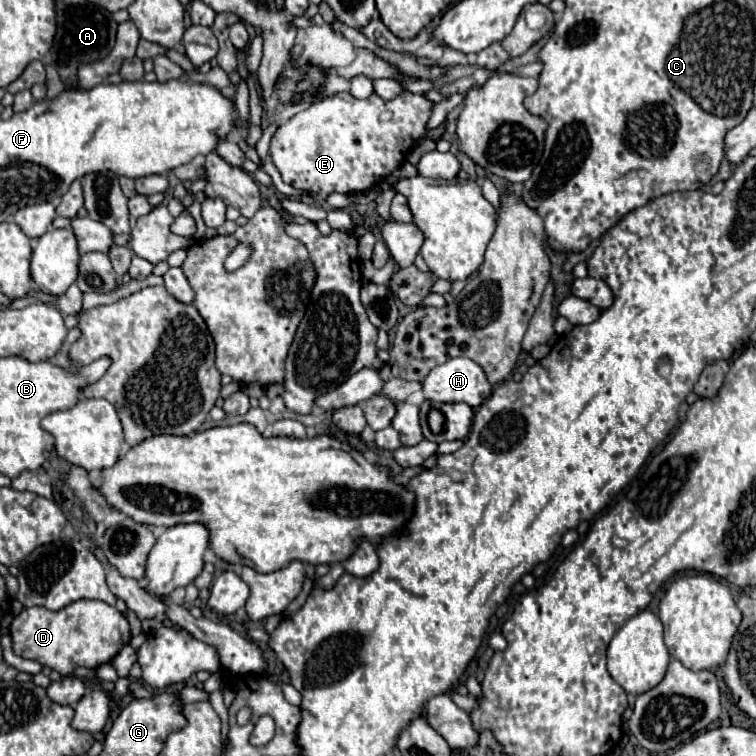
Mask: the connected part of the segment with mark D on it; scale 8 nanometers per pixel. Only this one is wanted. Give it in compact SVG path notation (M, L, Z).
M76 600L56 612L44 606L24 608L12 620L10 636L16 656L32 658L62 676L70 676L80 666L96 668L110 662L116 652L128 644L130 626L114 606L102 600Z

